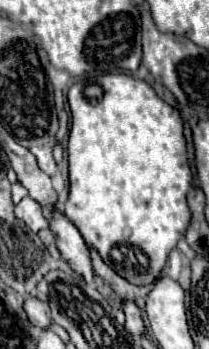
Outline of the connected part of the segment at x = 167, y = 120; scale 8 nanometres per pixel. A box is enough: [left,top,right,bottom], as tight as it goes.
[64,75,192,285]

